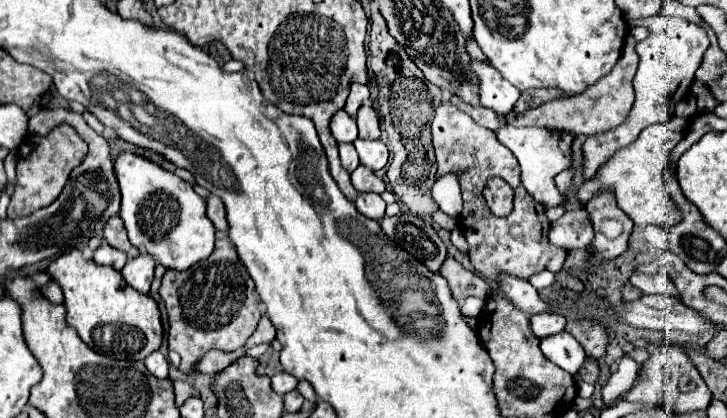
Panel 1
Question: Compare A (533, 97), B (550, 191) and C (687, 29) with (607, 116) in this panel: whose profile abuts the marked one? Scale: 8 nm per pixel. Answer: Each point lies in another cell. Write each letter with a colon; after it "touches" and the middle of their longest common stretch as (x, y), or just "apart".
A: touches (537, 106)
B: touches (541, 127)
C: touches (633, 99)

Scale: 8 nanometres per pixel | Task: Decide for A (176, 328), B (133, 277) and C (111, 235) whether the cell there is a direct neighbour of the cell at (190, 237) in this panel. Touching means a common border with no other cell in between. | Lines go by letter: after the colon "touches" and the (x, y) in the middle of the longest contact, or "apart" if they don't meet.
A: touches (196, 262)
B: touches (151, 256)
C: touches (127, 234)

